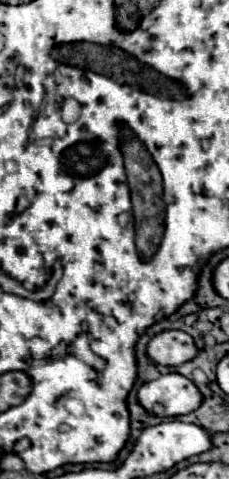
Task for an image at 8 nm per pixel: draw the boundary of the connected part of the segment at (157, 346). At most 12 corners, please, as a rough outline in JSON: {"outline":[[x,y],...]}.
{"outline":[[166,330],[148,344],[148,356],[162,366],[196,358],[194,338]]}

